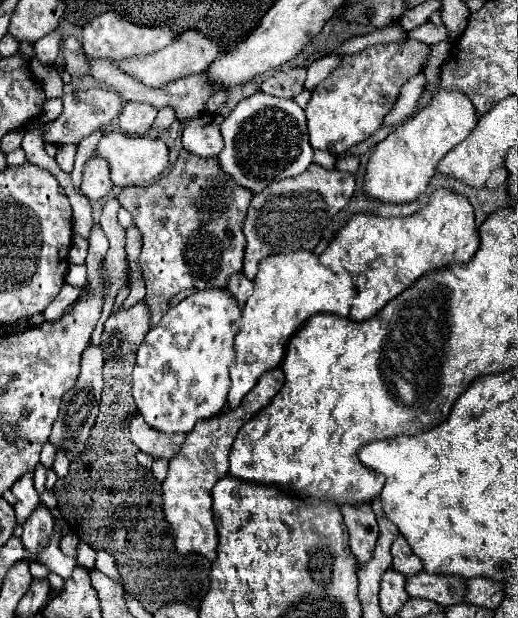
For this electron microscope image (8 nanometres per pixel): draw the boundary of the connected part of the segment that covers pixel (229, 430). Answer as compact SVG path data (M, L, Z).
M272 368L266 374L262 374L258 384L244 396L238 408L220 412L218 416L212 416L210 420L200 420L194 426L194 432L186 434L186 440L178 456L170 460L168 476L162 482L164 514L172 526L172 534L176 536L176 550L180 554L196 552L196 554L206 556L208 560L216 558L218 532L216 532L214 512L212 512L212 488L220 478L228 474L230 448L242 424L246 424L258 410L270 404L270 400L276 396L282 384L284 384L284 372L280 368Z

